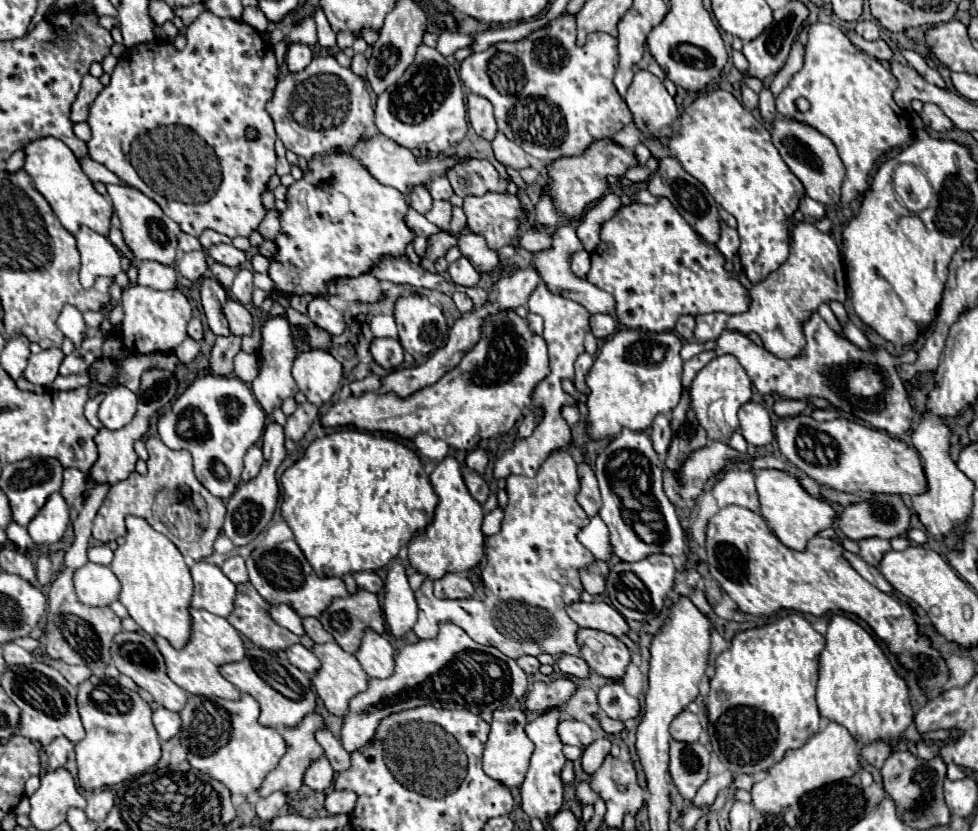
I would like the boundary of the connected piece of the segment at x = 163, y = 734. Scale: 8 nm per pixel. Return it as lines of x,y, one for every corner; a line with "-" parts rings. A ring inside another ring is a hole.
158,707
154,711
154,729
162,741
172,739
180,731
180,715
172,713
164,707

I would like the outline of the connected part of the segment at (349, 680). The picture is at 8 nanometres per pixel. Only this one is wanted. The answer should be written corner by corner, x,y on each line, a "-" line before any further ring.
324,643
324,645
314,645
314,655
320,659
322,667
320,671
312,677
312,683
316,687
318,697
324,701
326,709
334,715
346,715
348,701
362,693
368,685
368,675
364,675
364,669
360,667
358,659
352,653
346,653
338,643

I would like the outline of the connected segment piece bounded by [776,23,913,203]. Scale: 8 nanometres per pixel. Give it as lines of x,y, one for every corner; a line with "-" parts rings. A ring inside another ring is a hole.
810,25
804,67
794,73
786,89
778,95
776,109
780,115
792,115
792,119
800,119
816,127
836,143
846,165
846,179
842,183
844,203
850,203
868,191
872,163
880,155
892,147
908,145
913,139
906,111
892,99
896,87
896,77
884,69
878,59
854,47
836,25
-
798,97
806,97
810,101
810,109
806,113
796,109

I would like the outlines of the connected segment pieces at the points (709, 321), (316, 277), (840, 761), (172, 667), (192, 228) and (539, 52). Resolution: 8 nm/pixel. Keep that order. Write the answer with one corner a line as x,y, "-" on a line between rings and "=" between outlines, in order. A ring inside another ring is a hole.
798,223
792,229
794,253
780,265
768,279
754,285
750,289
752,307
742,315
742,319
716,319
716,315
698,315
696,317
696,341
716,341
724,329
740,331
740,333
758,333
764,341
764,347
780,357
792,359
802,355
806,347
806,339
802,333
802,325
818,311
822,303
830,301
846,301
846,277
844,263
838,245
828,233
818,231
812,223
=
350,153
326,155
308,161
310,171
288,187
288,209
280,217
280,231
274,239
278,251
270,259
268,277
282,295
312,295
328,297
328,283
340,277
358,277
368,273
386,255
404,255
406,245
414,241
414,233
404,223
408,203
404,195
392,187
384,187
352,159
=
828,723
828,727
816,733
804,747
788,751
788,755
772,767
764,779
760,779
752,789
752,803
762,813
782,813
786,807
796,803
800,795
822,787
824,783
834,783
852,777
860,769
860,749
862,745
848,733
840,723
=
190,609
192,615
192,637
184,649
174,649
170,643
162,641
162,637
154,637
160,653
164,655
168,663
168,677
184,687
192,695
204,695
204,697
222,697
222,699
240,699
240,693
232,683
228,683
220,675
220,667
232,661
242,661
246,655
246,645
240,637
240,633
228,623
228,619
218,617
210,611
198,611
=
204,11
186,31
186,47
182,51
176,51
172,43
168,41
154,41
154,43
144,43
140,47
134,47
134,51
130,51
128,55
124,55
124,59
120,59
118,67
112,73
112,81
108,87
104,87
100,91
100,95
96,97
94,105
90,107
90,117
88,117
88,125
92,129
92,139
86,143
88,145
88,153
94,161
102,163
104,167
108,167
112,173
116,173
124,183
128,183
130,187
142,191
146,197
150,197
152,201
156,201
162,211
174,219
180,229
188,235
200,237
200,233
204,229
214,229
222,235
228,237
236,237
236,235
244,235
248,237
252,231
258,229
260,221
264,219
266,211
262,207
262,193
266,191
268,179
274,175
276,171
276,153
274,153
274,141
276,141
276,133
274,133
274,123
272,117
266,111
266,103
272,99
274,87
276,87
276,79
278,79
278,63
274,57
272,47
256,33
256,29
252,29
248,23
244,21
234,21
234,19
222,19
216,17
210,11
-
260,125
260,137
256,139
246,139
246,129
248,127
256,127
=
562,13
560,17
548,21
544,27
532,31
528,37
520,39
520,41
514,41
514,43
496,43
492,47
488,47
488,51
482,51
482,53
476,53
476,55
470,55
462,65
460,65
460,79
464,81
464,85
474,93
474,95
480,95
484,99
488,99
494,107
494,117
496,117
496,123
498,123
498,129
514,143
518,143
528,155
548,163
548,159
560,159
564,155
580,155
580,151
584,151
584,147
588,147
588,143
592,143
592,139
602,139
602,137
608,137
608,135
616,135
624,125
628,125
632,121
632,113
628,109
628,105
624,103
624,99
618,95
612,79
614,79
614,73
616,73
616,67
618,67
618,41
608,35
608,33
590,33
586,37
586,43
582,47
576,45
576,17
574,15
568,15
568,13

